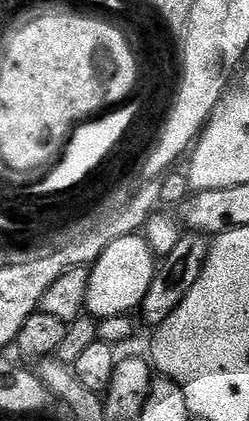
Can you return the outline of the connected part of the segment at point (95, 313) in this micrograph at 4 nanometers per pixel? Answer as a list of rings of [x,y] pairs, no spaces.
[[[139,232],[115,239],[88,269],[88,286],[84,300],[87,316],[93,319],[122,317],[139,310],[146,291],[150,291],[150,283],[154,283],[157,268],[158,259]]]

